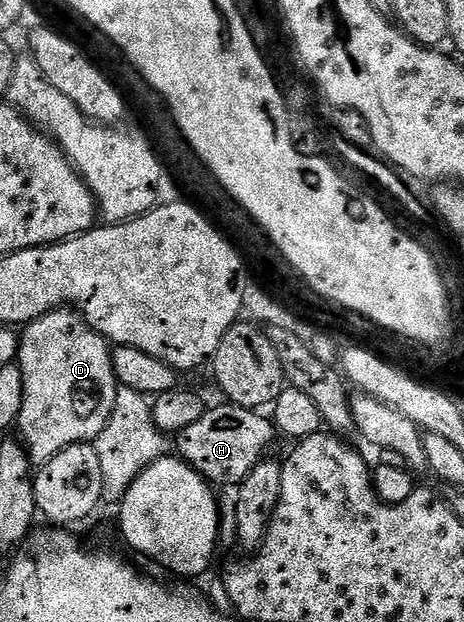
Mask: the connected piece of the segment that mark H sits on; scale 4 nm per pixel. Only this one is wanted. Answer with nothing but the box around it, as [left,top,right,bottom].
[175,402,275,486]

